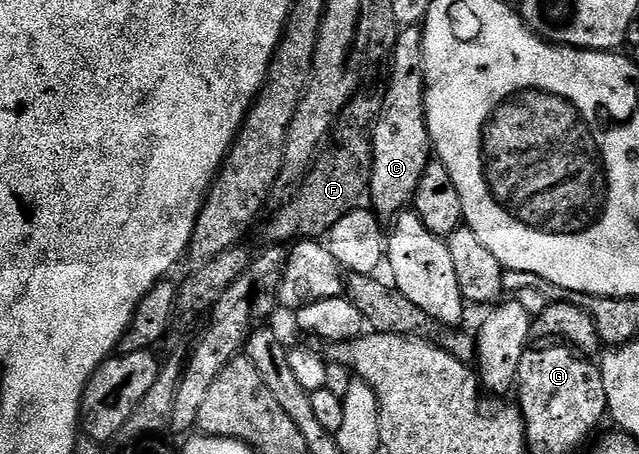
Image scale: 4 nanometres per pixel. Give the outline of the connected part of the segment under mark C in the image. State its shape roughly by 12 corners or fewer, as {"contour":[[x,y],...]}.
{"contour":[[423,27],[399,29],[372,128],[371,211],[411,205],[434,156]]}

